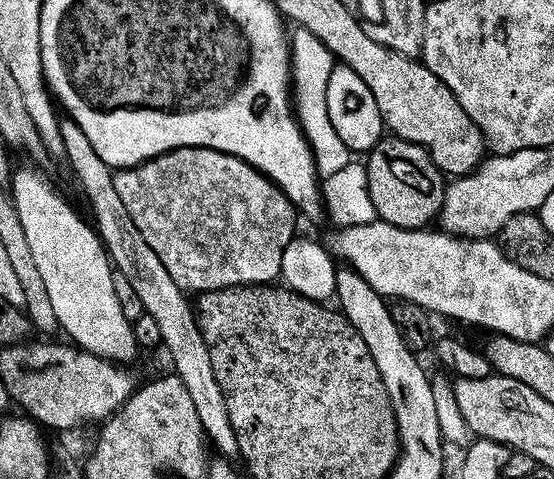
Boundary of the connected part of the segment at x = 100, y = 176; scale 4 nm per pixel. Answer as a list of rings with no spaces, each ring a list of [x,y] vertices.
[[[61,121],[59,125],[61,137],[63,137],[65,144],[66,162],[80,184],[82,193],[93,214],[96,234],[114,270],[121,272],[127,278],[134,292],[139,296],[144,314],[153,319],[173,363],[172,370],[189,392],[201,425],[214,432],[223,451],[230,452],[233,457],[238,458],[235,435],[228,424],[224,401],[221,400],[216,382],[212,377],[208,353],[202,344],[200,334],[194,330],[191,313],[187,311],[185,302],[181,300],[180,287],[173,281],[169,272],[165,270],[162,261],[153,252],[133,223],[129,212],[127,212],[115,190],[114,172],[110,164],[99,158],[99,155],[92,150],[92,146],[89,146],[89,143],[85,141],[85,137],[81,137],[81,133],[77,133],[77,129],[73,129],[73,125]]]

